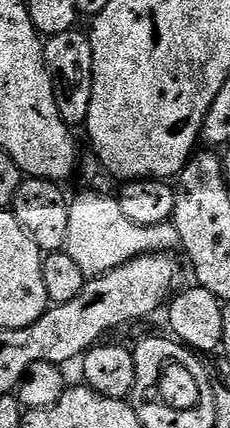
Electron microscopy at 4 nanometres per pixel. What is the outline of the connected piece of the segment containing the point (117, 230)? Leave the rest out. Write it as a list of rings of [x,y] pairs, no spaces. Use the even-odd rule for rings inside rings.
[[[87,192],[84,196],[74,197],[69,210],[69,238],[66,252],[73,262],[88,278],[100,276],[109,270],[117,270],[125,262],[150,252],[170,253],[171,248],[180,247],[179,235],[174,223],[168,222],[157,226],[141,226],[129,222],[121,214],[121,206],[114,195],[102,196],[99,192]]]

